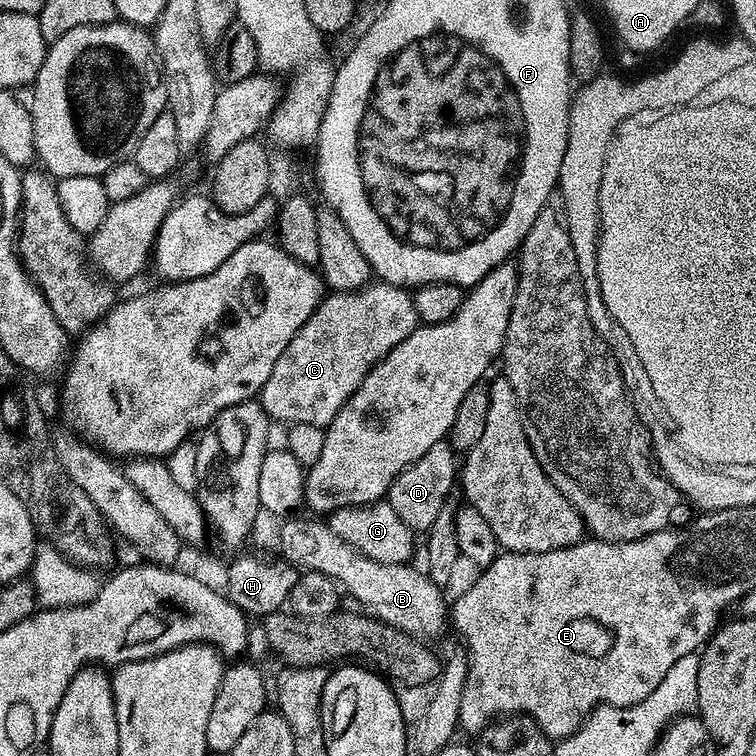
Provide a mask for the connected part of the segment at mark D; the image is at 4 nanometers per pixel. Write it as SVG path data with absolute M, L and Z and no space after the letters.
M442 439L434 442L434 446L430 446L422 458L418 458L418 462L402 470L402 474L392 480L386 501L414 533L424 534L434 525L434 518L441 513L445 500L453 495L451 492L455 484L457 487L458 453L452 449L447 439Z

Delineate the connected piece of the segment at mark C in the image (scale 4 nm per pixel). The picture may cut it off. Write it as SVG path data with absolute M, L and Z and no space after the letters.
M369 282L359 292L332 292L325 295L320 304L306 318L302 330L290 338L290 346L282 350L278 362L274 362L274 370L270 378L266 378L266 386L262 386L259 402L266 410L269 421L281 420L284 426L305 424L327 428L329 422L342 410L354 390L366 374L375 366L382 357L398 342L402 342L418 326L412 292L406 288L399 288L396 284L383 282Z

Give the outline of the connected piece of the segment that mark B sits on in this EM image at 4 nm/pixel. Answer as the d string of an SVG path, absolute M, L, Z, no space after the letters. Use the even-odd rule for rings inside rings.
M284 518L279 521L280 529L276 532L276 544L280 547L279 555L286 561L286 563L291 564L293 568L297 570L307 570L310 572L321 572L322 574L326 575L332 581L335 581L337 585L343 591L348 591L350 595L353 596L354 599L357 600L359 607L363 609L363 611L369 616L372 616L374 619L378 619L382 621L382 623L389 624L392 627L396 627L398 630L404 632L408 636L413 636L415 638L423 638L425 641L432 642L430 640L434 639L435 636L440 636L444 632L444 624L446 628L446 621L449 619L450 616L450 608L447 603L445 603L444 596L441 592L441 587L436 585L434 582L431 581L430 577L427 574L427 571L419 570L416 568L412 568L413 565L411 563L404 563L398 565L386 565L383 562L376 562L372 558L368 558L360 553L354 546L347 544L342 538L338 536L338 534L334 534L331 530L331 526L328 525L323 519L320 518L312 518L316 520L292 520L296 518Z

